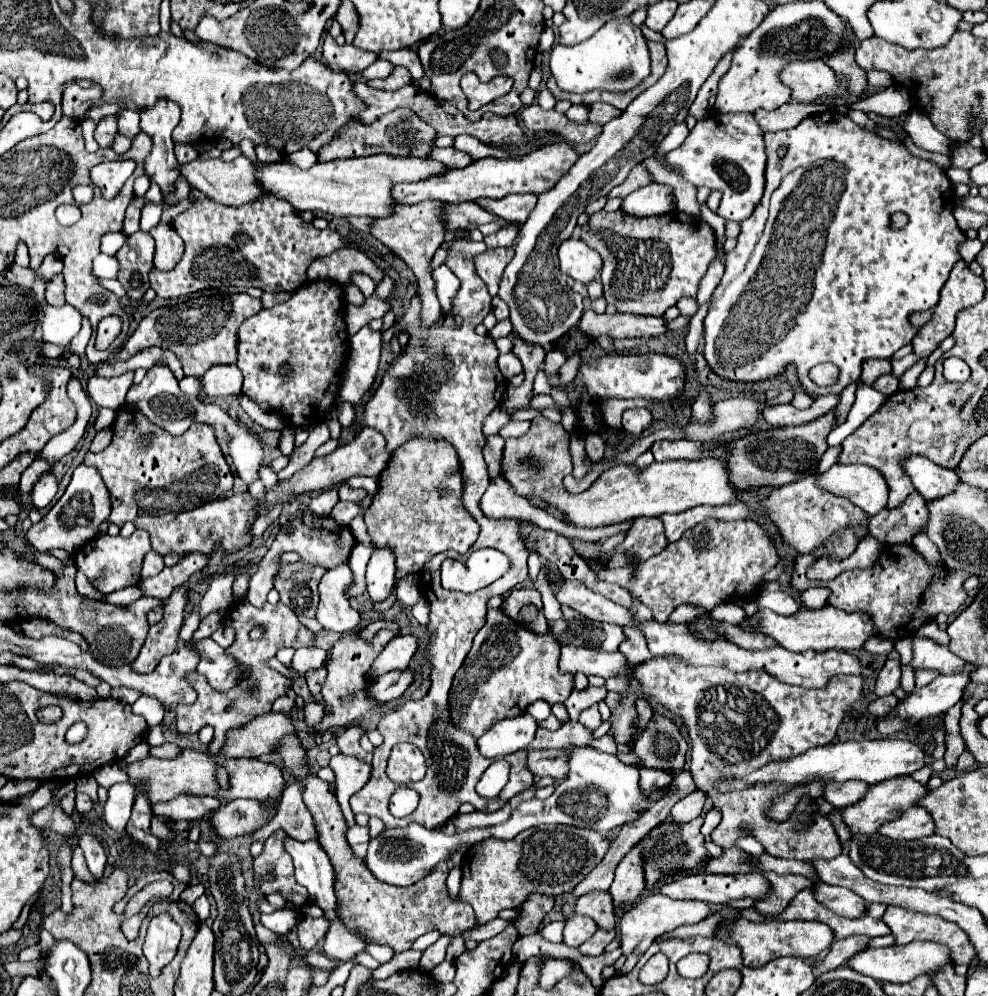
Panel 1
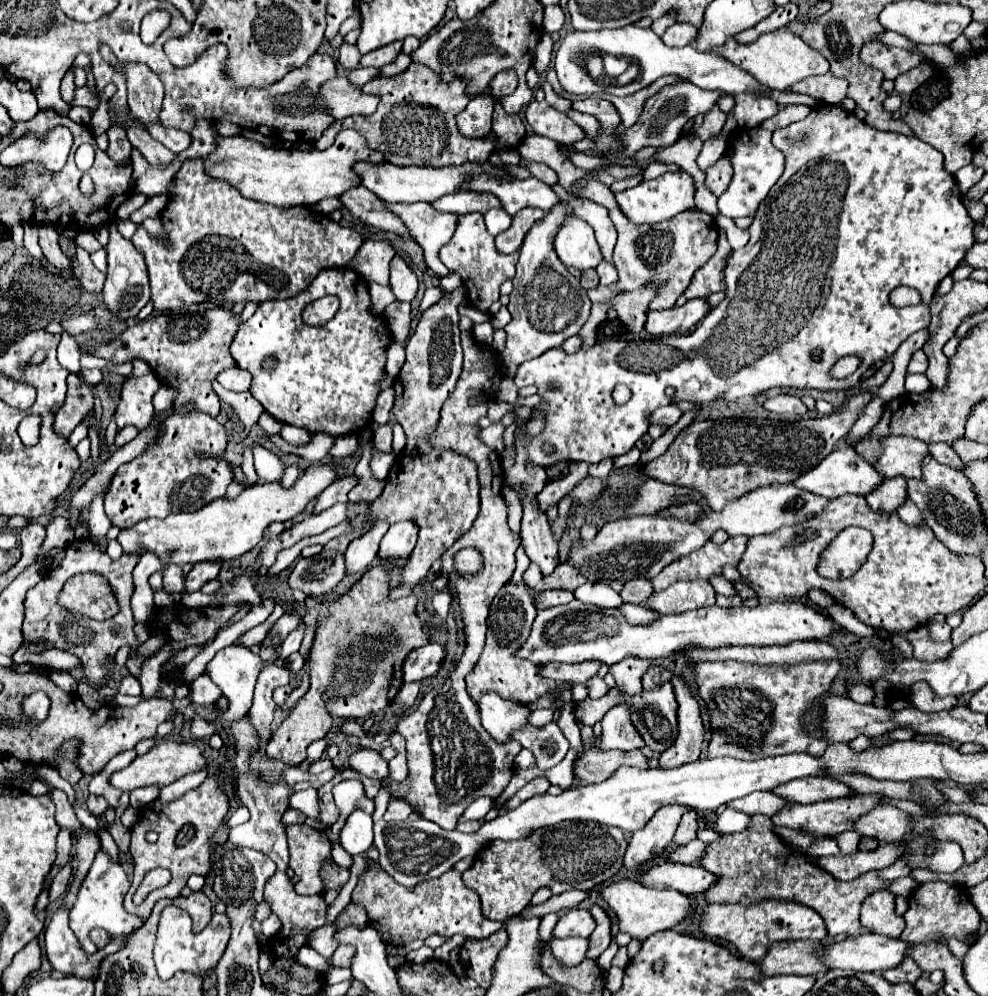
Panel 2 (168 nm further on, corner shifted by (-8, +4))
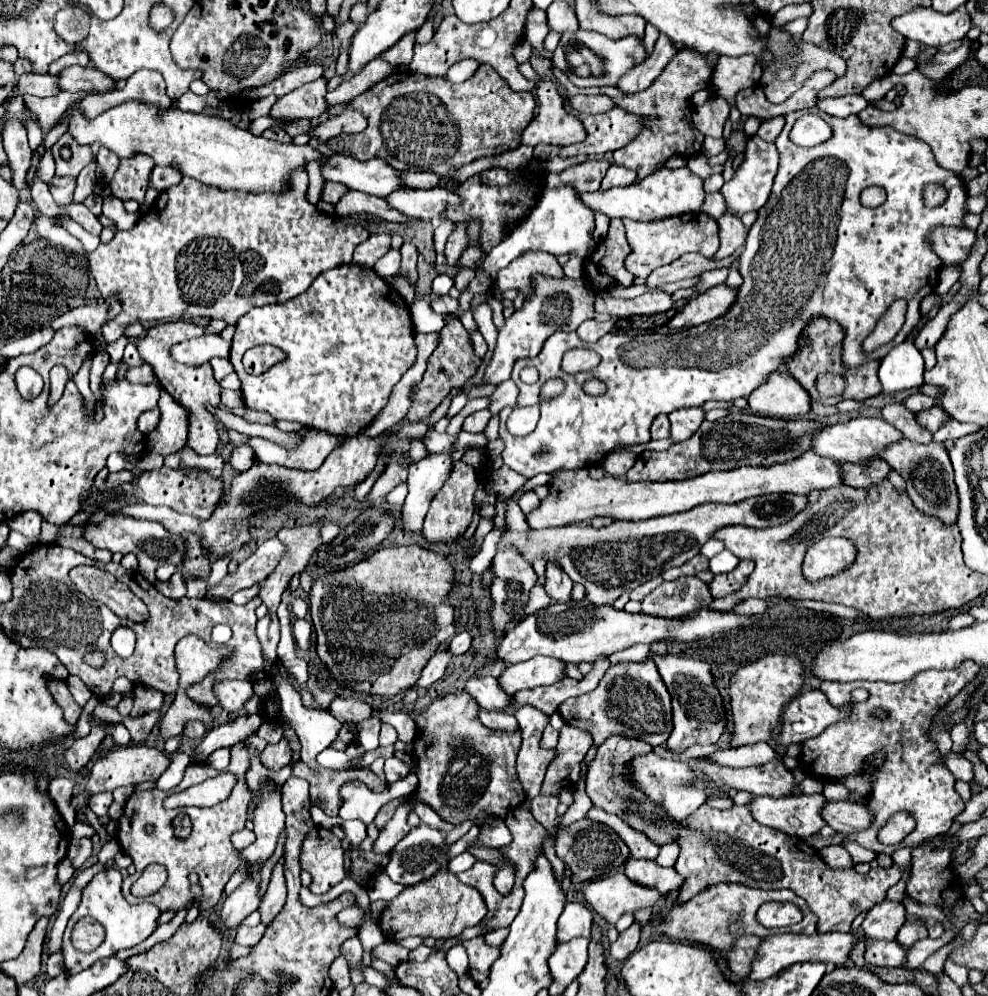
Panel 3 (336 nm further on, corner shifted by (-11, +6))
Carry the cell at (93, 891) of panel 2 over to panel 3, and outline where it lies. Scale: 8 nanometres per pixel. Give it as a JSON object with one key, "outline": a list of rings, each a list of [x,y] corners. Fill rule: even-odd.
{"outline":[[[112,868],[112,870],[100,872],[100,874],[98,874],[96,878],[92,878],[92,882],[86,884],[86,888],[82,890],[80,906],[78,906],[76,912],[70,916],[68,926],[66,926],[66,932],[64,932],[64,942],[62,942],[64,958],[66,958],[66,960],[64,960],[64,962],[66,962],[66,972],[76,974],[76,972],[80,972],[80,970],[92,966],[92,964],[94,964],[96,960],[100,960],[100,958],[112,956],[112,954],[114,954],[116,950],[120,950],[120,948],[130,948],[130,946],[140,944],[142,940],[146,940],[146,938],[154,932],[156,920],[158,920],[158,916],[160,916],[160,910],[158,910],[156,906],[148,904],[148,902],[142,902],[142,904],[138,904],[138,906],[128,904],[128,902],[124,900],[124,896],[122,896],[122,890],[120,890],[120,888],[122,888],[122,874],[120,874],[120,870]],[[84,916],[92,916],[92,918],[98,920],[98,922],[104,926],[104,930],[106,930],[104,942],[102,942],[96,950],[92,950],[92,952],[78,952],[78,950],[72,946],[72,942],[70,942],[70,934],[72,934],[72,930],[74,930],[74,924],[76,924],[80,918],[84,918]]]}

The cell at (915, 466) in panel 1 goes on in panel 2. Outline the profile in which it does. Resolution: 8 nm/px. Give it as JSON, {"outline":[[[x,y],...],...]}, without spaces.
{"outline":[[[883,436],[881,454],[873,468],[881,476],[921,476],[921,456],[927,456],[927,444],[909,436]]]}

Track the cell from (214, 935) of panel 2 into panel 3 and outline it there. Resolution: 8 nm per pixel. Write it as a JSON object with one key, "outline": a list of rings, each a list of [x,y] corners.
{"outline":[[[246,880],[240,884],[226,900],[220,910],[220,922],[232,930],[242,924],[242,920],[252,914],[260,904],[258,896],[258,880]]]}

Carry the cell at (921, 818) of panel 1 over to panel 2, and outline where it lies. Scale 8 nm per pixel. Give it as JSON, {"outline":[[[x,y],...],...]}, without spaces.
{"outline":[[[875,806],[867,814],[853,820],[853,830],[879,842],[901,840],[913,828],[913,818],[895,806]]]}

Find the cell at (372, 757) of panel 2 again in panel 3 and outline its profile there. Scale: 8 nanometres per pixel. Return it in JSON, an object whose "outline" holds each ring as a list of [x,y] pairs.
{"outline":[[[392,756],[392,758],[386,758],[384,772],[386,772],[386,778],[388,778],[388,782],[396,782],[396,780],[404,778],[404,776],[410,772],[410,768],[408,768],[408,766],[406,766],[406,764],[404,764],[400,758]]]}

